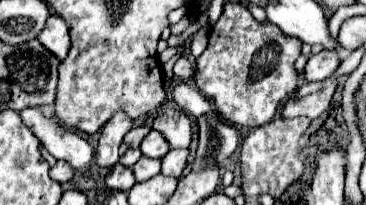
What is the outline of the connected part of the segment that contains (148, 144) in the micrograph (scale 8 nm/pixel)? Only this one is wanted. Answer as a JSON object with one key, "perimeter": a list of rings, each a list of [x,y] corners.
{"perimeter":[[[150,130],[150,132],[146,134],[146,138],[142,140],[142,144],[140,144],[140,150],[142,150],[142,154],[148,156],[148,158],[162,158],[162,156],[166,156],[166,152],[170,150],[170,146],[166,144],[166,138],[164,138],[160,132]]]}

